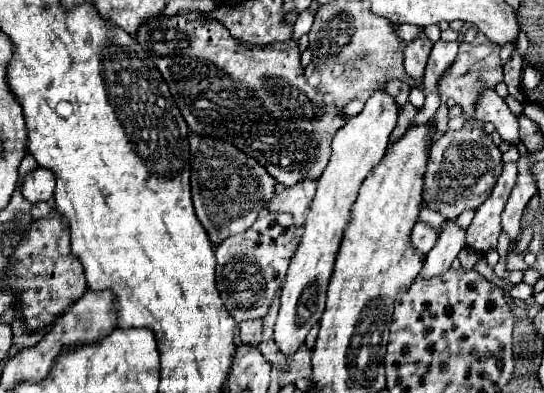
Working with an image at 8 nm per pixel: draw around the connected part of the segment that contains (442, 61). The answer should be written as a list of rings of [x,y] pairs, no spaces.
[[[441,39],[433,45],[431,61],[427,61],[427,73],[425,73],[425,79],[423,79],[425,103],[423,103],[423,107],[417,111],[411,127],[413,127],[413,125],[423,125],[423,123],[431,121],[431,117],[433,117],[435,111],[439,109],[439,105],[441,105],[439,81],[441,81],[441,77],[445,75],[445,71],[451,67],[451,63],[455,61],[455,57],[457,57],[457,47],[459,47],[457,41],[445,43],[445,41],[441,41]]]

